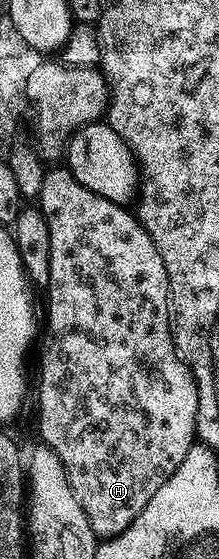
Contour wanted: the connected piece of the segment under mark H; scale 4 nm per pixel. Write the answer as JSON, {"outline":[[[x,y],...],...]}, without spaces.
{"outline":[[[53,166],[53,167],[50,167],[50,168],[49,168],[49,169],[48,169],[48,171],[46,171],[46,173],[45,173],[45,177],[44,177],[44,178],[43,178],[43,186],[42,186],[42,187],[41,187],[41,194],[40,194],[40,197],[39,197],[39,209],[40,209],[40,211],[41,211],[41,214],[42,214],[42,216],[43,216],[43,218],[45,218],[45,219],[46,219],[46,222],[47,222],[47,229],[48,229],[48,233],[49,233],[49,234],[50,234],[50,240],[51,240],[51,252],[50,252],[50,278],[49,278],[49,284],[48,284],[48,287],[47,287],[47,293],[49,293],[49,336],[50,336],[50,340],[49,340],[49,345],[47,345],[47,346],[46,346],[46,348],[45,348],[45,353],[43,353],[43,354],[42,354],[42,356],[41,356],[41,381],[39,381],[39,382],[38,382],[38,384],[37,384],[37,381],[36,381],[36,384],[35,384],[35,392],[36,392],[36,388],[37,388],[37,424],[38,424],[38,426],[39,426],[39,427],[41,427],[41,437],[40,437],[40,439],[41,439],[41,440],[42,440],[42,441],[43,441],[43,442],[44,442],[44,444],[46,444],[46,446],[47,446],[47,447],[49,447],[49,448],[50,448],[50,449],[51,449],[51,450],[53,450],[53,451],[54,451],[54,452],[55,452],[55,454],[57,454],[57,455],[58,455],[58,456],[59,456],[59,460],[60,460],[60,462],[63,462],[63,466],[64,466],[64,467],[65,467],[65,468],[66,468],[66,474],[67,474],[67,478],[68,478],[68,479],[69,479],[69,480],[70,480],[70,488],[71,488],[71,490],[72,490],[72,491],[73,491],[73,492],[74,492],[74,498],[76,498],[76,499],[77,499],[77,502],[78,502],[78,504],[79,504],[79,506],[81,506],[81,507],[82,507],[82,510],[83,510],[83,514],[85,514],[85,515],[86,515],[86,516],[87,516],[87,520],[88,520],[88,521],[89,521],[89,523],[90,523],[90,526],[91,526],[91,530],[93,530],[93,531],[94,531],[94,534],[95,534],[95,536],[96,536],[96,537],[97,537],[97,538],[112,538],[112,537],[114,537],[114,536],[117,536],[117,535],[118,535],[118,534],[119,534],[119,533],[120,533],[120,532],[122,532],[122,531],[123,531],[123,530],[127,530],[127,526],[131,526],[131,522],[135,522],[135,518],[139,518],[139,514],[140,514],[140,513],[141,513],[141,511],[142,511],[142,510],[143,510],[143,506],[147,506],[147,502],[151,502],[151,498],[155,498],[155,490],[159,490],[159,486],[163,486],[163,482],[167,482],[167,481],[168,481],[168,480],[169,480],[169,479],[170,479],[170,478],[171,478],[171,474],[175,474],[175,470],[176,470],[176,469],[177,469],[177,467],[179,467],[179,465],[181,465],[181,463],[182,463],[182,462],[183,462],[183,458],[187,458],[187,454],[188,454],[188,453],[189,453],[189,449],[190,449],[190,448],[192,448],[192,447],[193,447],[193,445],[194,445],[194,443],[195,443],[195,433],[196,433],[196,430],[197,430],[197,407],[198,407],[198,406],[199,406],[199,394],[198,394],[198,393],[197,393],[197,384],[196,384],[196,383],[195,383],[195,382],[194,382],[194,381],[193,381],[193,374],[192,374],[192,372],[190,372],[190,371],[189,371],[189,366],[188,366],[188,364],[186,364],[186,363],[185,363],[185,361],[184,361],[184,360],[182,360],[182,359],[181,359],[181,356],[180,356],[180,354],[178,354],[178,352],[177,352],[177,344],[176,344],[176,343],[175,343],[175,342],[174,342],[174,341],[173,341],[173,331],[172,331],[172,330],[171,330],[171,326],[170,326],[170,325],[169,325],[169,279],[168,279],[168,278],[167,278],[167,266],[163,266],[163,258],[159,258],[159,250],[155,250],[155,242],[151,242],[151,238],[150,238],[150,237],[149,237],[149,235],[148,235],[148,234],[147,234],[147,230],[146,230],[146,229],[145,229],[145,228],[144,228],[144,226],[142,226],[142,225],[141,225],[141,222],[140,222],[140,220],[138,220],[138,219],[137,219],[137,217],[136,217],[136,215],[134,215],[134,213],[133,213],[133,212],[132,212],[132,211],[130,211],[130,209],[129,209],[129,208],[128,208],[128,207],[125,207],[125,206],[122,206],[122,205],[120,205],[120,204],[116,204],[116,203],[115,203],[115,202],[111,202],[111,201],[110,201],[110,200],[108,200],[108,199],[107,199],[107,198],[103,198],[103,197],[102,197],[102,196],[100,196],[100,195],[99,195],[99,194],[95,194],[95,193],[94,193],[94,192],[92,192],[92,191],[91,191],[91,190],[87,190],[87,186],[83,186],[83,185],[82,185],[82,184],[81,184],[81,183],[79,183],[79,181],[77,181],[77,180],[76,180],[76,179],[75,179],[75,177],[73,177],[73,175],[72,175],[72,174],[71,174],[71,173],[70,173],[70,172],[69,172],[69,169],[68,169],[68,167],[65,167],[65,166],[61,166],[61,168],[55,168],[55,167],[59,167],[59,166]]]}

